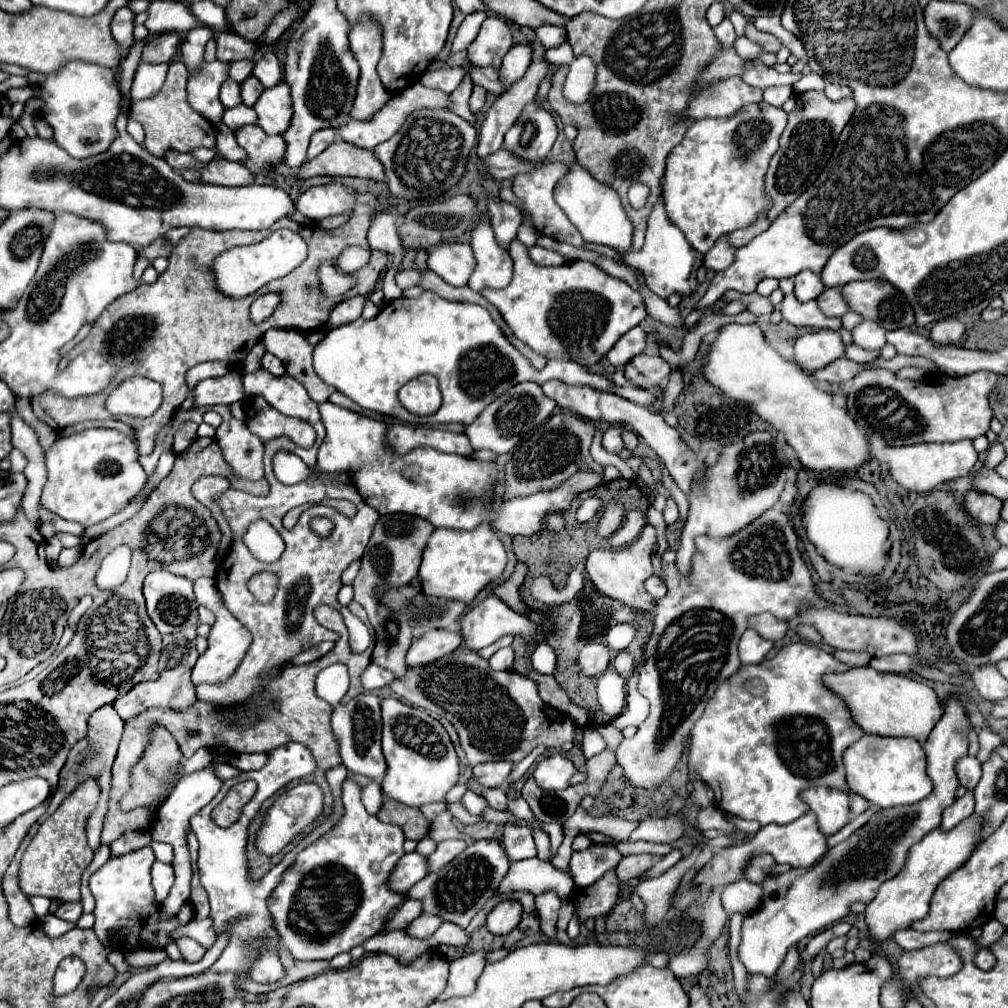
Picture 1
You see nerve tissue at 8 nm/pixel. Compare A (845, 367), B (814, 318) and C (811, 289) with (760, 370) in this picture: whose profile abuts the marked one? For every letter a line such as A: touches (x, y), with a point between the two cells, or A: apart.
A: touches (814, 379)
B: apart
C: apart

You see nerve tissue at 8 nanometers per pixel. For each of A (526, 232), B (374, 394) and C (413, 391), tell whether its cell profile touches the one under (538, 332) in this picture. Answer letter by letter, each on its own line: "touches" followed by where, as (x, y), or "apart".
A: touches (522, 242)
B: touches (570, 360)
C: apart

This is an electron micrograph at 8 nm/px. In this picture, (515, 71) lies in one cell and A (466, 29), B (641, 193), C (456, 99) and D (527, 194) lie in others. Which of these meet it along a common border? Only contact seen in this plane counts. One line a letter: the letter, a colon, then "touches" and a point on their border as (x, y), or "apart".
A: apart
B: apart
C: apart
D: apart

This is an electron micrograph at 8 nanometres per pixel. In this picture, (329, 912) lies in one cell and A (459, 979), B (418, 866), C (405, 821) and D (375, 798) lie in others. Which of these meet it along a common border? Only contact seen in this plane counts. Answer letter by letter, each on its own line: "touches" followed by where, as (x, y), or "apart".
A: apart
B: touches (391, 876)
C: touches (391, 823)
D: touches (363, 805)

